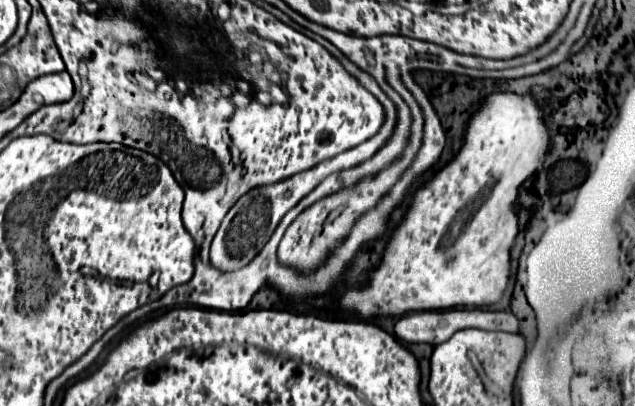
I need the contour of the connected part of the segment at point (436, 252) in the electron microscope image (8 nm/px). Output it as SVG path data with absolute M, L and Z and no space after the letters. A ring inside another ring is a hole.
M510 92L490 94L478 114L472 116L466 142L458 156L416 192L406 218L392 232L388 250L380 268L370 276L368 286L362 290L346 290L340 298L340 306L370 318L404 314L410 310L496 304L508 284L510 248L518 234L518 218L514 214L518 188L538 170L544 150L548 150L548 136L544 134L544 122L540 122L540 108L532 98Z

